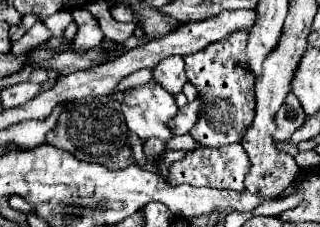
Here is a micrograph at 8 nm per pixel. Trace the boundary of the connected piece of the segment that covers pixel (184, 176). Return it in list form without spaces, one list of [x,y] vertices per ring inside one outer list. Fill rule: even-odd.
[[[240,143],[226,145],[220,149],[210,149],[202,147],[196,151],[186,153],[184,159],[176,161],[170,165],[170,177],[168,183],[190,183],[190,185],[206,185],[206,187],[216,187],[216,189],[234,189],[242,191],[244,189],[244,175],[250,169],[250,159]]]

